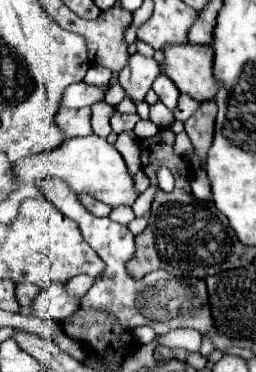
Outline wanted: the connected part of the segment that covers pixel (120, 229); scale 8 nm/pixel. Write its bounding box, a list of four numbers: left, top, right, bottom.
[41,179,213,333]

